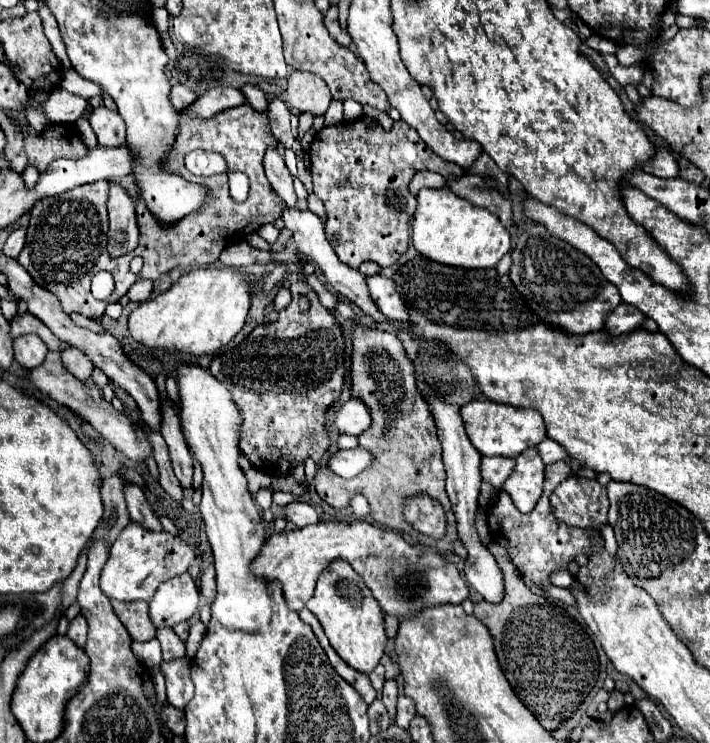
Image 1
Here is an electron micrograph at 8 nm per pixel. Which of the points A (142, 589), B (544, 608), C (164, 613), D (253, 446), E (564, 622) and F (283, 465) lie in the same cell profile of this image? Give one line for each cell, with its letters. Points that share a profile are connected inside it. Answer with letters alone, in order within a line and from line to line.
A
B E
C
D F

